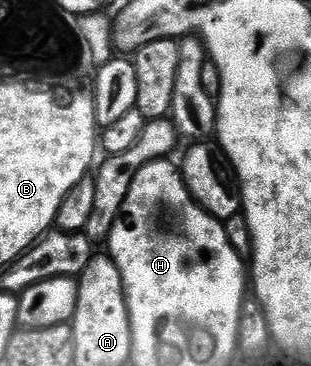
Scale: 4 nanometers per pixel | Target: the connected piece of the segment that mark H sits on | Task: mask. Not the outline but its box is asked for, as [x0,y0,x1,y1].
[106,159,246,342]

